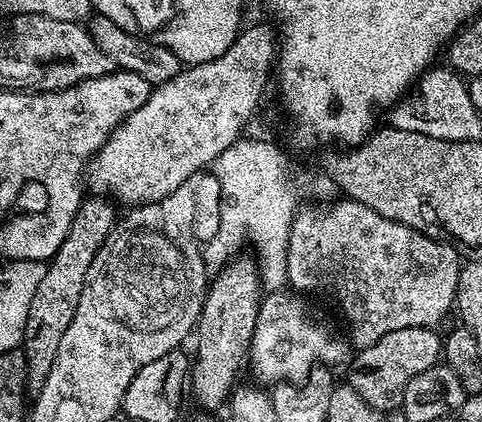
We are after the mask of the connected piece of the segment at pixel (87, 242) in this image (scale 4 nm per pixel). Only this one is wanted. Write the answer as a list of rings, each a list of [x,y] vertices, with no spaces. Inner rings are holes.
[[[93,194],[86,197],[74,214],[73,224],[70,225],[61,248],[46,265],[46,274],[41,278],[36,295],[29,304],[29,315],[21,347],[27,358],[27,388],[30,395],[36,396],[47,380],[63,334],[75,316],[86,276],[98,250],[102,248],[117,222],[114,208],[116,209],[114,203],[102,195]]]

